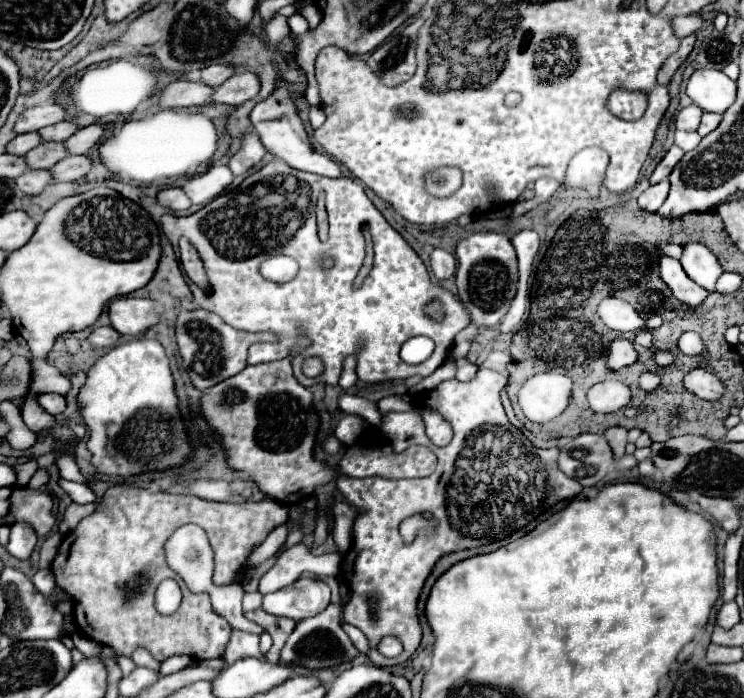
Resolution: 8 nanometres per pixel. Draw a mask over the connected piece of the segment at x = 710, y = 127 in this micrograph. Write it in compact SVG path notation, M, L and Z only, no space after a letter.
M703 114L703 120L701 120L701 126L699 126L699 134L701 136L707 136L707 134L711 134L719 124L721 124L721 120L723 120L723 116L721 114Z

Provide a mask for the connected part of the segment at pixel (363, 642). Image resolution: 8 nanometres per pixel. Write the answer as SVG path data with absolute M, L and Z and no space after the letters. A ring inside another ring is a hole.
M343 622L343 630L347 632L347 636L353 640L353 644L355 644L363 654L369 652L369 642L367 642L367 638L365 638L365 636L355 628L355 626L349 626L349 624Z

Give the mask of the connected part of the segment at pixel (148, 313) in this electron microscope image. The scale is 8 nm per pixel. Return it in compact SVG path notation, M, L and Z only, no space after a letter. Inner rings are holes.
M119 296L109 304L111 326L123 336L135 336L159 322L151 300Z

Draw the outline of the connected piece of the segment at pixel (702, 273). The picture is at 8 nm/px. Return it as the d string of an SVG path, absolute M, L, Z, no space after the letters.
M691 242L683 246L681 266L691 280L707 288L709 292L715 290L717 276L721 276L723 272L717 256L705 244L699 244L699 242Z

